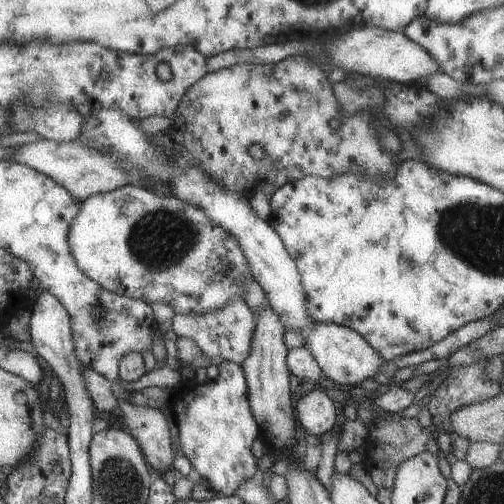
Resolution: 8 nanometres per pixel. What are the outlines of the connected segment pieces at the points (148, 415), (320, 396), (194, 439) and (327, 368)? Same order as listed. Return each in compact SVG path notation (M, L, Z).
M118 399L126 425L141 444L149 464L160 476L173 467L175 452L171 446L170 430L166 416L158 409L140 407L130 400Z
M314 389L296 404L298 418L307 434L321 437L334 428L338 420L334 400L322 389Z
M233 361L217 362L217 367L220 374L215 381L199 385L183 380L175 389L171 410L180 430L180 449L190 461L193 475L220 495L231 496L258 470L250 446L259 425L249 402L244 368Z
M331 322L316 323L316 328L310 331L308 338L305 338L304 346L313 351L324 371L324 377L331 378L336 384L359 385L364 380L376 377L381 372L381 366L385 364L378 351L375 351L358 331Z

